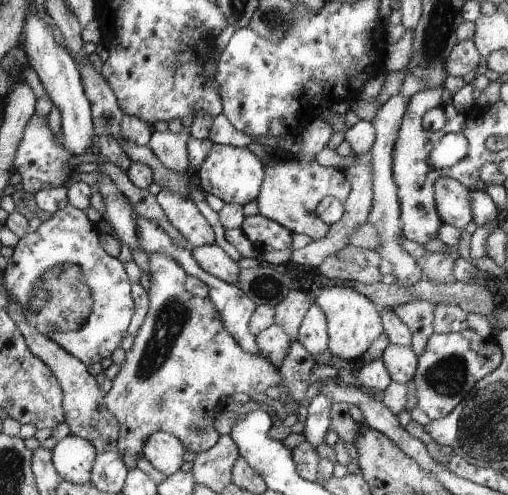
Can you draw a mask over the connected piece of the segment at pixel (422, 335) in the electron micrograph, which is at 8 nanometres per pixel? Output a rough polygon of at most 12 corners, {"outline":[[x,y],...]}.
{"outline":[[411,301],[392,309],[411,329],[419,357],[434,333],[435,307]]}

